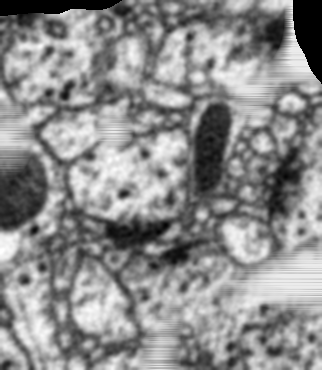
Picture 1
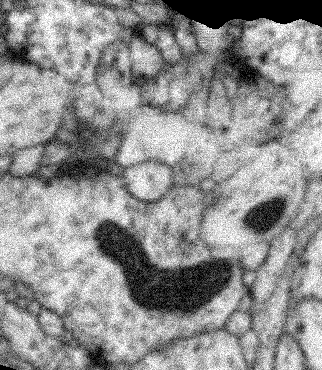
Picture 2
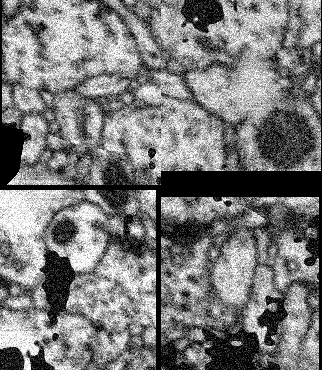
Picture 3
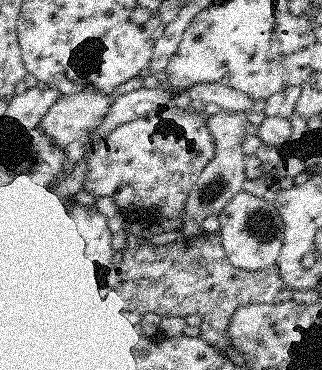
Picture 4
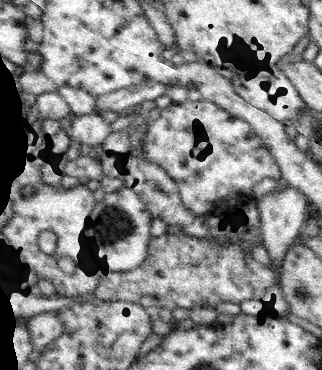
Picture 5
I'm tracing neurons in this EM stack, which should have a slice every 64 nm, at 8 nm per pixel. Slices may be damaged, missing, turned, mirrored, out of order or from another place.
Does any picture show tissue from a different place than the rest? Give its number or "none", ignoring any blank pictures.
2

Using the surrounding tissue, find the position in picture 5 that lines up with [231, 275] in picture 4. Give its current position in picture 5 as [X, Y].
[141, 271]

